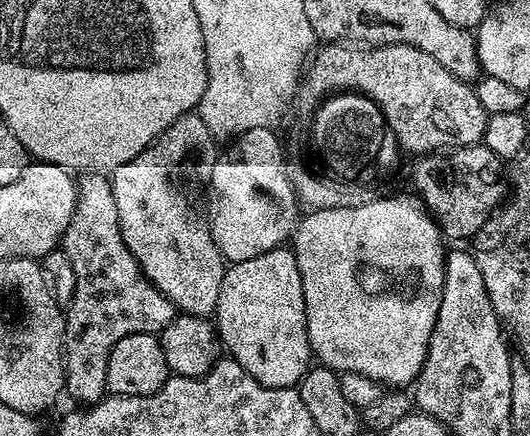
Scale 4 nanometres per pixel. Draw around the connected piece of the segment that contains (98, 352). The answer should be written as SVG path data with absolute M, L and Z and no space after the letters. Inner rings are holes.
M86 171L77 178L76 184L76 207L60 242L60 248L72 259L72 271L76 271L76 289L64 309L64 389L78 403L93 403L107 396L106 376L112 347L128 335L161 334L162 329L172 323L176 308L142 273L124 243L111 178L98 171Z

